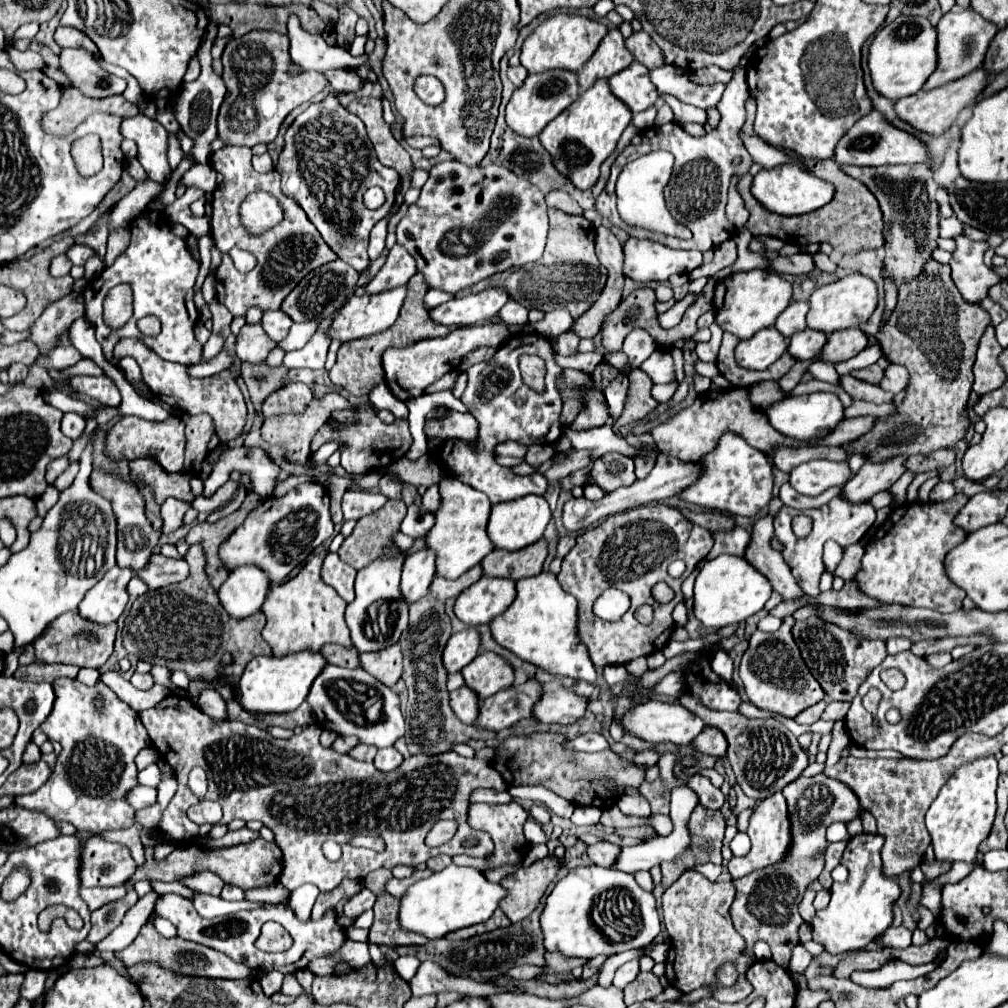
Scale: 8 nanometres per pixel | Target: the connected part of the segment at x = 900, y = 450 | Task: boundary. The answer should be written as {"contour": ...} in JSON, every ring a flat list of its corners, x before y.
{"contour":[[935,260,927,262,923,274,919,274,919,278,915,278,915,282,903,284,899,288,897,300,899,300,897,308,893,310,893,314,889,316,889,320,885,322,885,326,881,328,881,332,875,338,881,344,883,356,887,356,889,362,901,364,909,370,911,378,909,378,909,386,907,386,907,396,895,416,879,418,871,432,857,438,849,446,843,446,847,450,847,454,865,452,867,456,871,456,875,460,887,460,887,458,895,458,895,456,907,458,907,456,915,456,915,454,929,456,931,452,949,448,951,444,961,440,969,426,969,420,965,416,965,404,967,404,967,398,969,398,969,392,973,386,971,368,975,362,979,340,981,340,987,324,991,322,989,312,983,310,979,304,971,304,971,302,963,300,963,296,959,294,957,286,951,280,951,268,945,264,939,264]]}

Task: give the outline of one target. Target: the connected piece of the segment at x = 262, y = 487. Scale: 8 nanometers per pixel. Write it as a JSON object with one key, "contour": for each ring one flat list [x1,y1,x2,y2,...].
{"contour":[[257,446,227,448,213,464,211,474,205,478,205,496,215,494,215,490,229,480,229,474,233,470,249,472,251,490,257,492,261,498,271,496,277,484,277,478,283,472,283,468,275,464,273,458,263,448,257,448]]}

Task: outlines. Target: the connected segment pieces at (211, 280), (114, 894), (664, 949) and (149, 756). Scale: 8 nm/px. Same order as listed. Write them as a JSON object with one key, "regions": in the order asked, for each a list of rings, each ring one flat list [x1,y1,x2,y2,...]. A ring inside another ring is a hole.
{"regions":[[[213,273,208,274,202,285,202,295,207,304,211,304,211,302,214,302,216,299,215,285,216,285,216,282,215,282,214,274]],[[111,886,111,888,81,888,79,894,85,900,85,904,89,906,89,910,97,910,101,906,105,906,107,902,119,900,125,894,125,886]],[[651,943,643,949,645,955,650,956,656,963,664,963,667,959,669,946,665,943]],[[145,746,145,748,137,754,137,758,135,758,135,762,137,762,137,770,147,768,149,764,157,764,157,760,159,760,159,754,155,752,155,748]]]}

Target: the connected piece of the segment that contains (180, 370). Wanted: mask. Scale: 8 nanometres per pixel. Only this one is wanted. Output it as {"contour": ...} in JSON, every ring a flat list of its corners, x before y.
{"contour":[[121,338,113,348,113,358,123,358,123,356,133,356,137,360,137,364,141,366,145,384,157,400,167,402,175,410,181,410,191,416,203,414,203,412,209,414,215,424,215,434,219,436,217,448,223,448,229,440,237,438,243,432,243,420,245,420,247,410,243,404,243,394,235,382,237,374,221,372,221,374,215,374,205,380,193,380,193,378,187,378,187,368,183,364,167,362,167,360,159,358,155,352,151,352,143,342,127,340,127,338]]}

